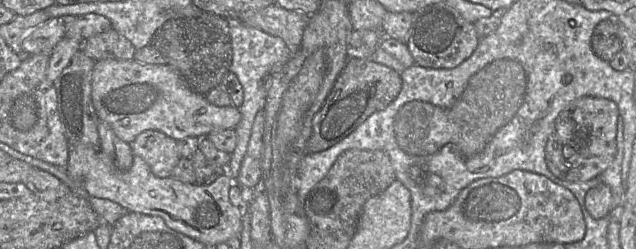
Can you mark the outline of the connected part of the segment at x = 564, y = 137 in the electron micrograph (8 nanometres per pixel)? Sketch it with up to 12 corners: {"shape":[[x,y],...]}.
{"shape":[[583,96],[557,117],[545,160],[585,182],[613,162],[618,105]]}

